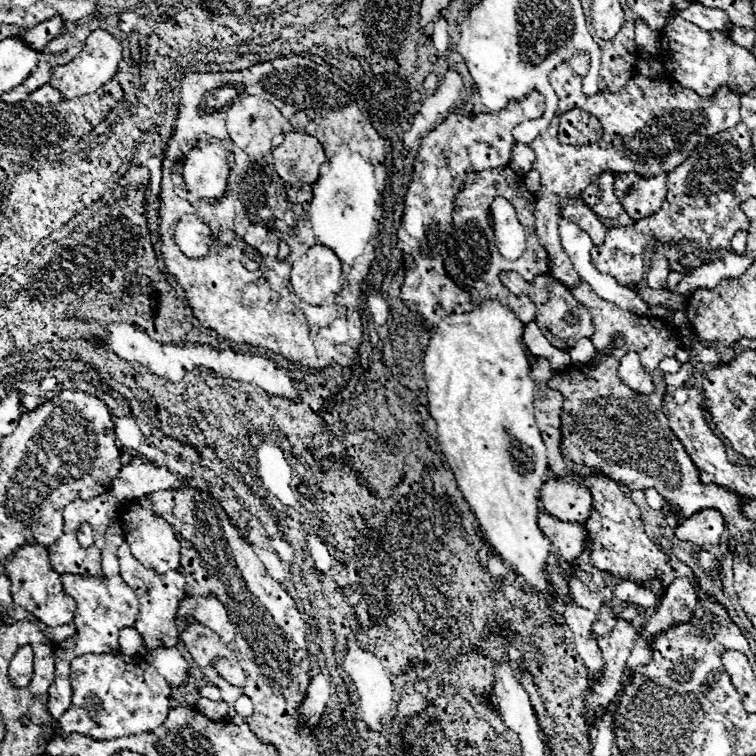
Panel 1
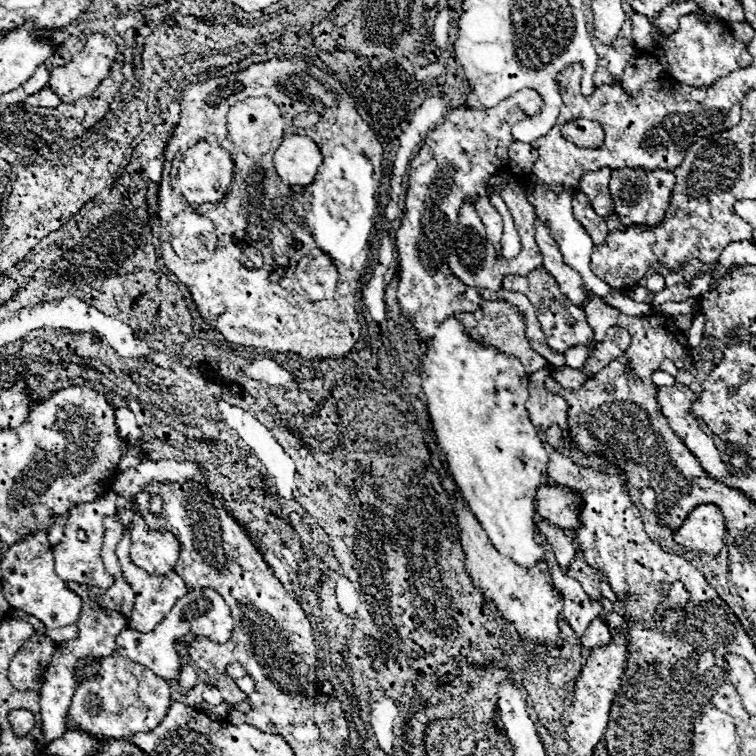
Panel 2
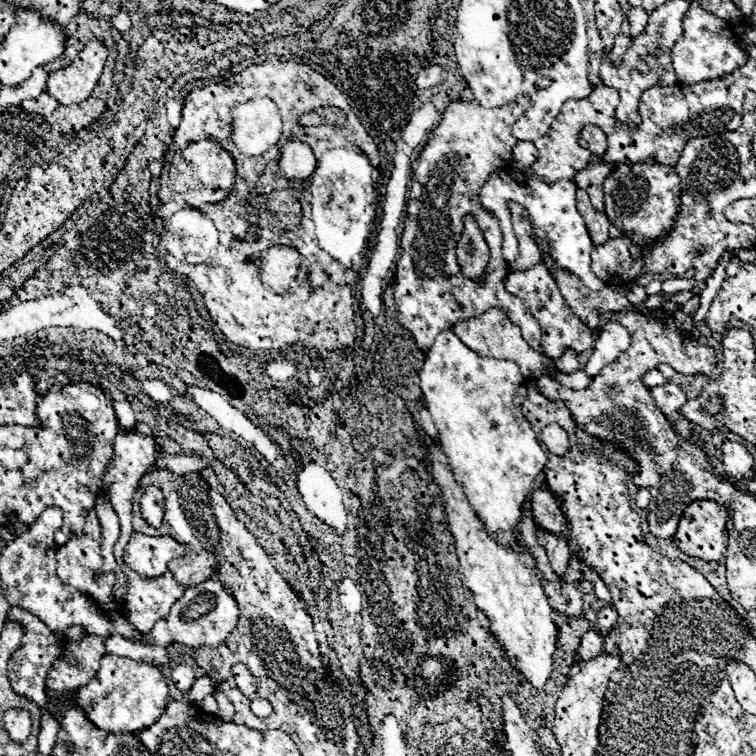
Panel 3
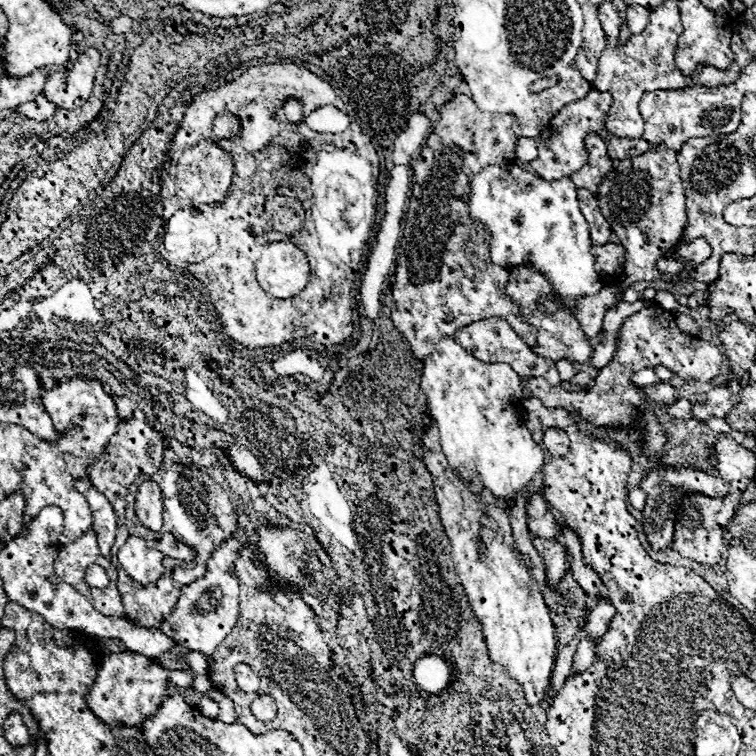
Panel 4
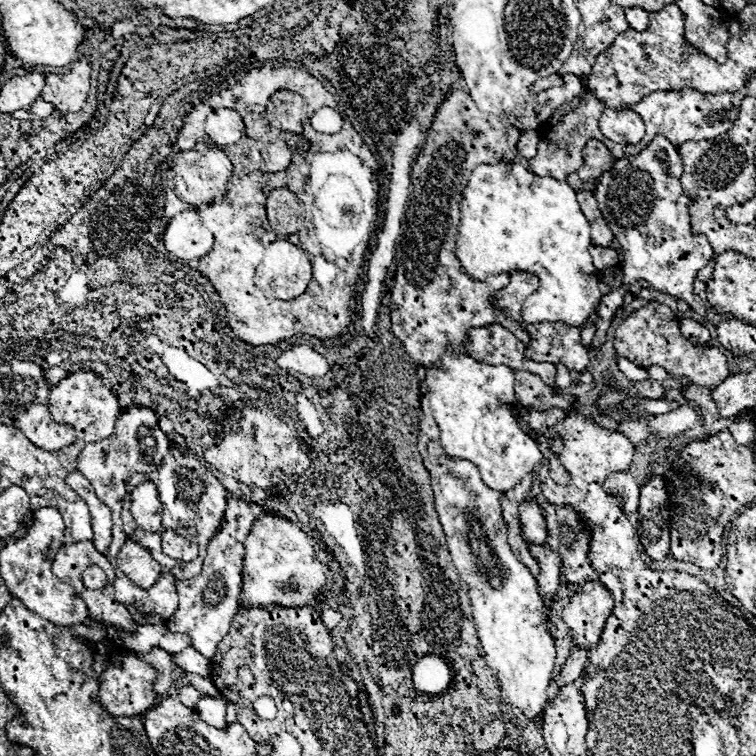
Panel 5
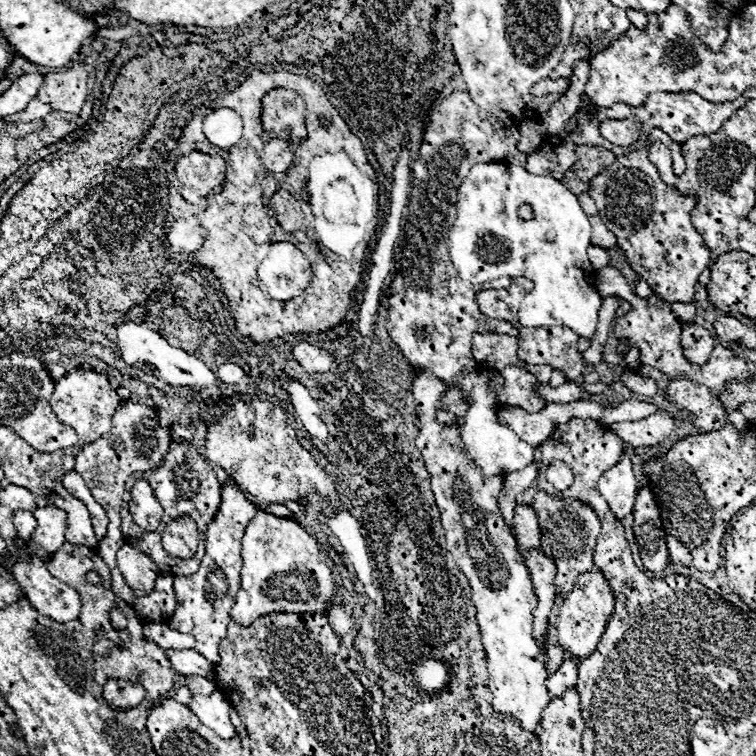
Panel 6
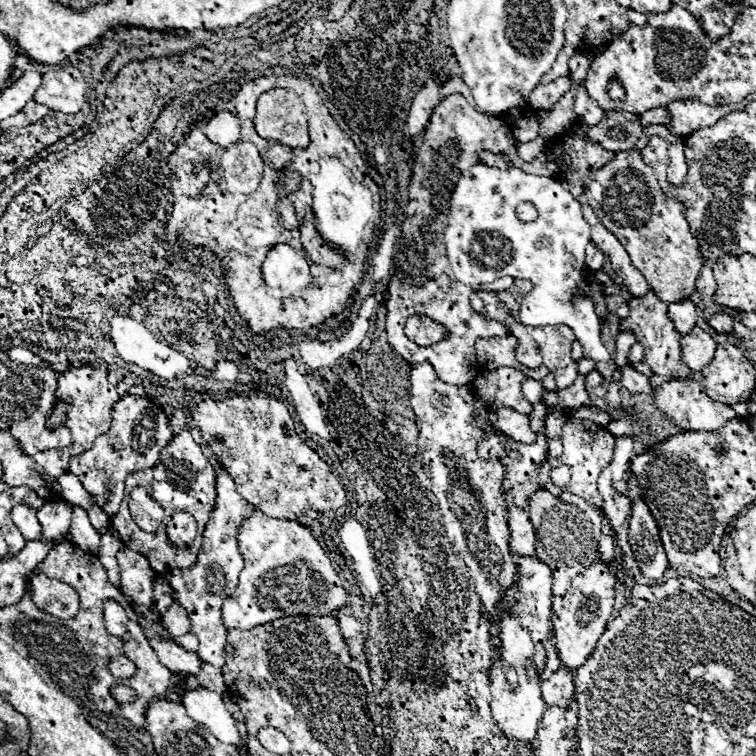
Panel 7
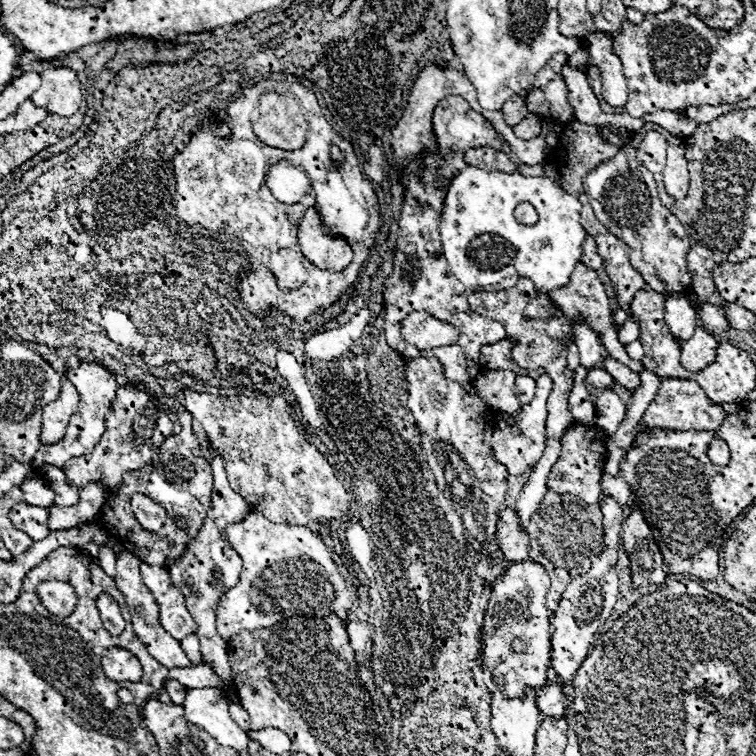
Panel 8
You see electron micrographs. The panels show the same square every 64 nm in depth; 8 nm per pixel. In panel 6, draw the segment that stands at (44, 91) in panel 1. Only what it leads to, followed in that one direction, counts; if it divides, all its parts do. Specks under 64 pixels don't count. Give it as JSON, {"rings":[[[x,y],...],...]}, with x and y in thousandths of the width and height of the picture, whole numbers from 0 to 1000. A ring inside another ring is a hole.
{"rings":[[[45,130],[45,132],[37,135],[34,146],[29,146],[29,148],[24,148],[24,151],[16,151],[13,156],[8,156],[8,161],[21,161],[21,164],[26,164],[26,161],[56,159],[66,146],[69,146],[66,140],[61,140],[61,138],[56,138],[56,135],[50,135],[50,132]]]}

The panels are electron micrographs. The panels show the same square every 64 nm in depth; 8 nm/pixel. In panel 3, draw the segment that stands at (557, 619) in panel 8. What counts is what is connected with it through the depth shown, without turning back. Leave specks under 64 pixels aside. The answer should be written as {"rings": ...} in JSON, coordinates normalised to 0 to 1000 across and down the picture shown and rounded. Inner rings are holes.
{"rings":[[[799,802],[799,804],[794,804],[794,807],[788,810],[788,825],[786,825],[786,833],[796,836],[796,839],[807,836],[807,831],[810,831],[812,823],[815,823],[815,817],[817,817],[817,812],[815,812],[812,802]]]}

